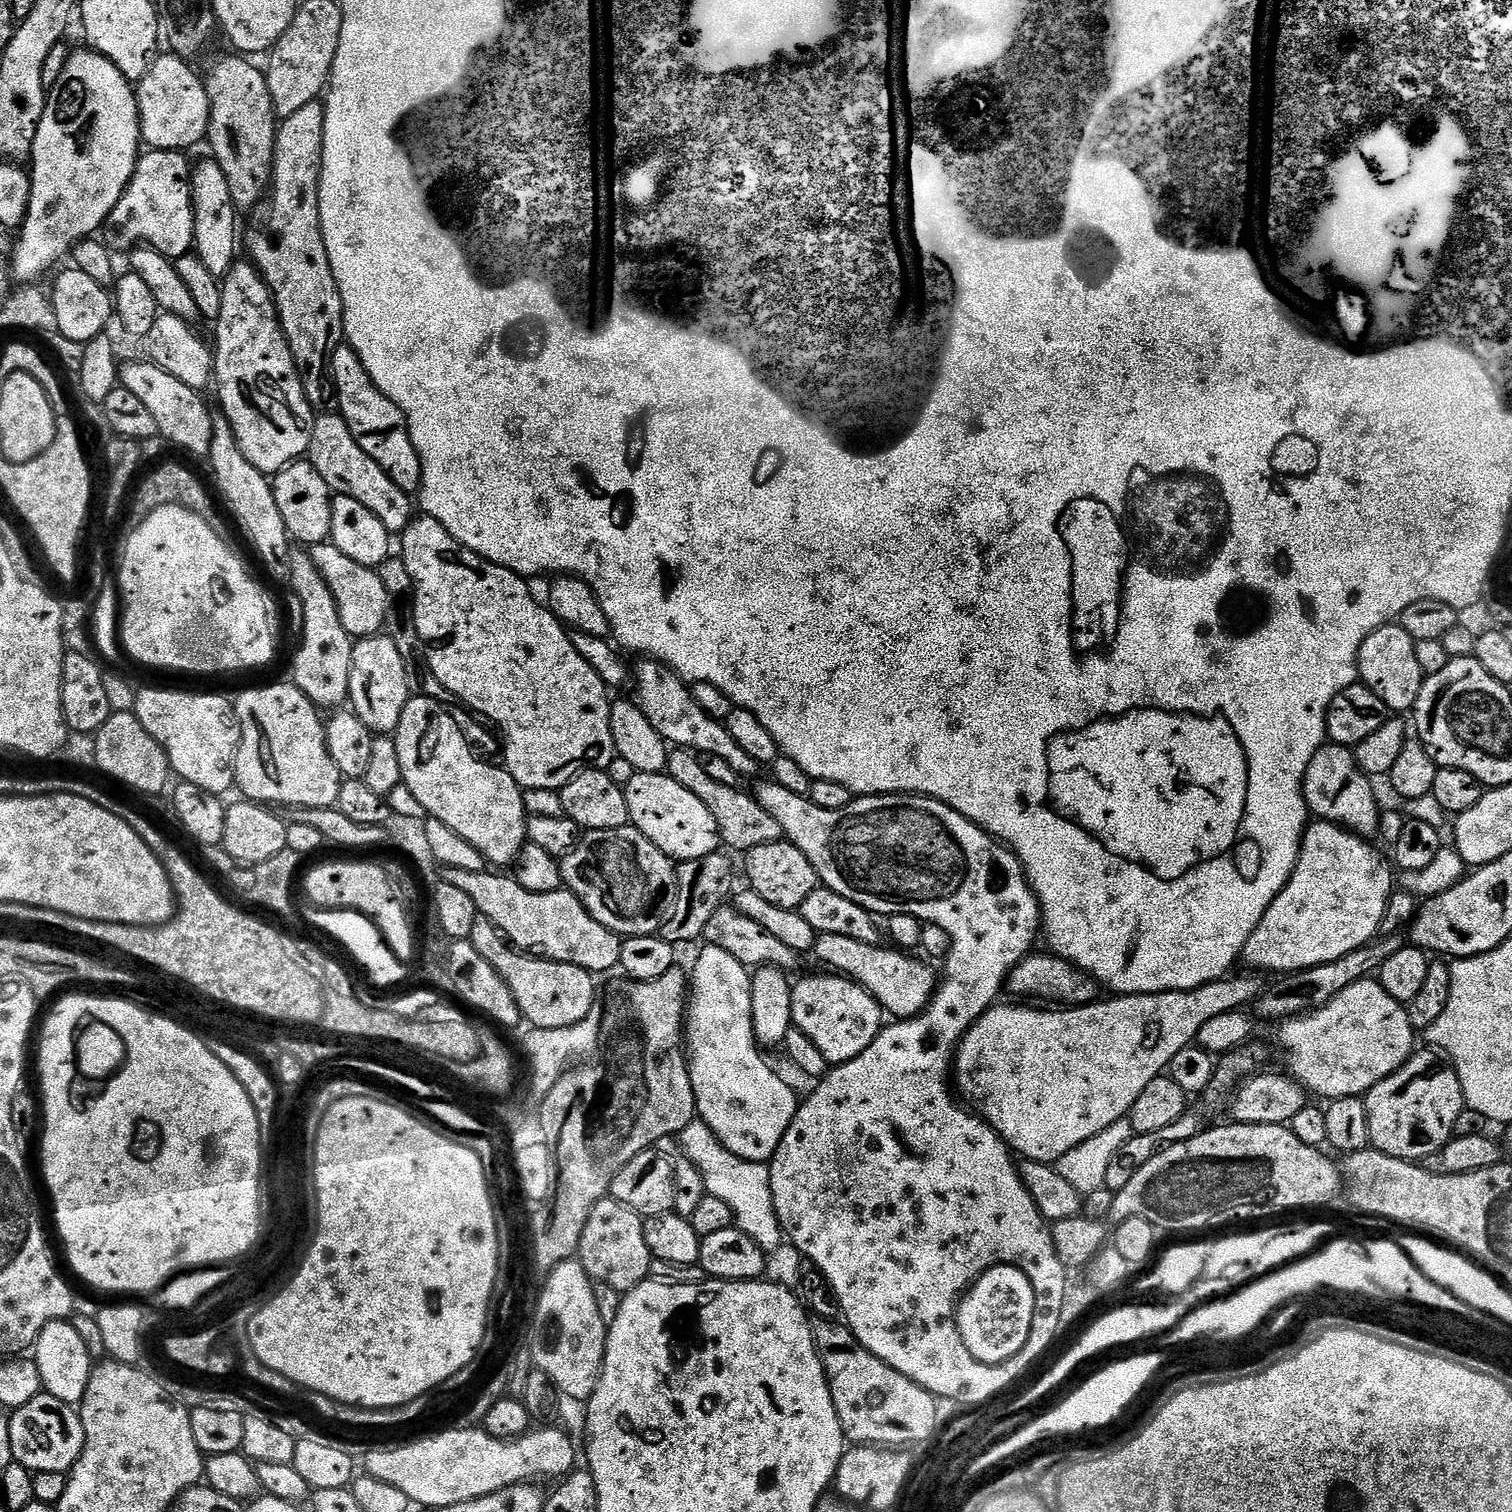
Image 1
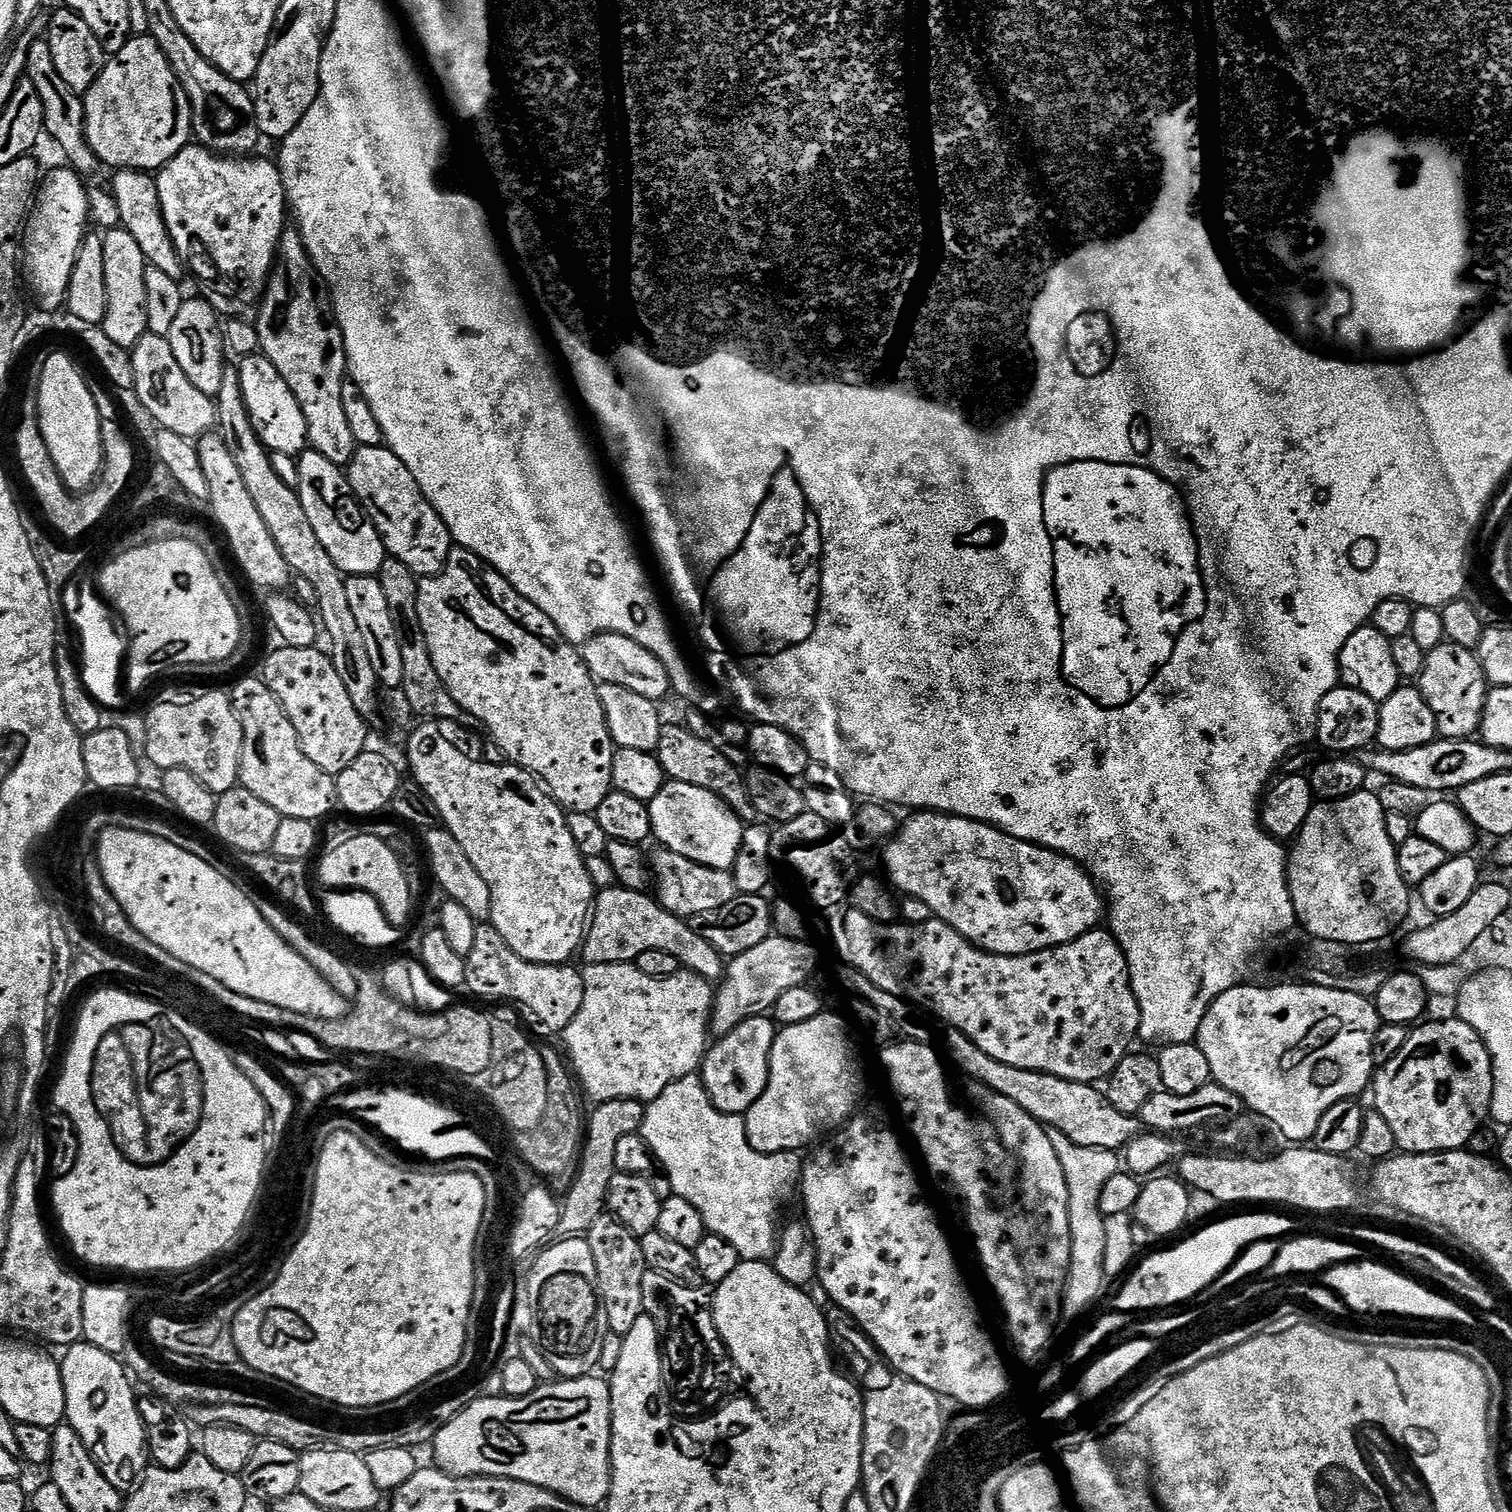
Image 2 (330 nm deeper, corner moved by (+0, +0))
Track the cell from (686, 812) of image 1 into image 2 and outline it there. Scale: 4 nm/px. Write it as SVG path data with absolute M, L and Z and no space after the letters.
M673 780L665 783L656 797L647 801L647 806L652 836L660 839L659 843L663 847L702 866L710 866L723 872L732 869L742 846L745 825L719 798L710 794L710 790Z

